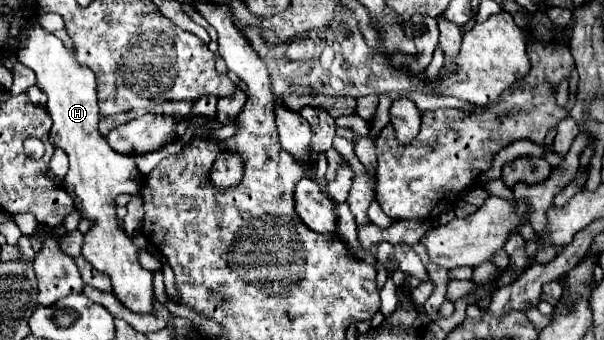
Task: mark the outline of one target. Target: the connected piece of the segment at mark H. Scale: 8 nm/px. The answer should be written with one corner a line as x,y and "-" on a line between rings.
32,16
26,20
24,28
20,30
20,50
16,50
18,54
18,60
32,68
36,72
36,86
48,96
48,104
46,104
46,110
52,118
52,128
50,128
50,142
52,146
58,146
62,148
68,158
70,158
70,170
64,178
64,190
74,198
74,208
80,213
80,216
84,219
88,219
88,222
92,222
90,230
88,230
84,236
81,254
82,256
102,274
106,274
112,282
112,294
130,310
130,312
136,312
136,314
154,314
154,286
152,286
152,280
154,280
154,270
146,270
140,266
140,252
142,250
148,250
148,240
144,238
144,234
140,230
134,232
134,236
130,238
126,234
124,228
120,228
118,224
118,216
116,216
116,196
118,194
126,194
126,192
132,192
132,190
140,190
142,186
142,174
140,170
136,168
136,162
132,156
124,156
124,154
118,154
114,152
108,142
104,140
104,136
98,132
98,122
100,122
100,112
98,112
98,96
96,96
96,78
94,78
94,72
80,64
76,60
76,52
66,48
64,42
60,38
56,38
52,32
46,32
38,18

